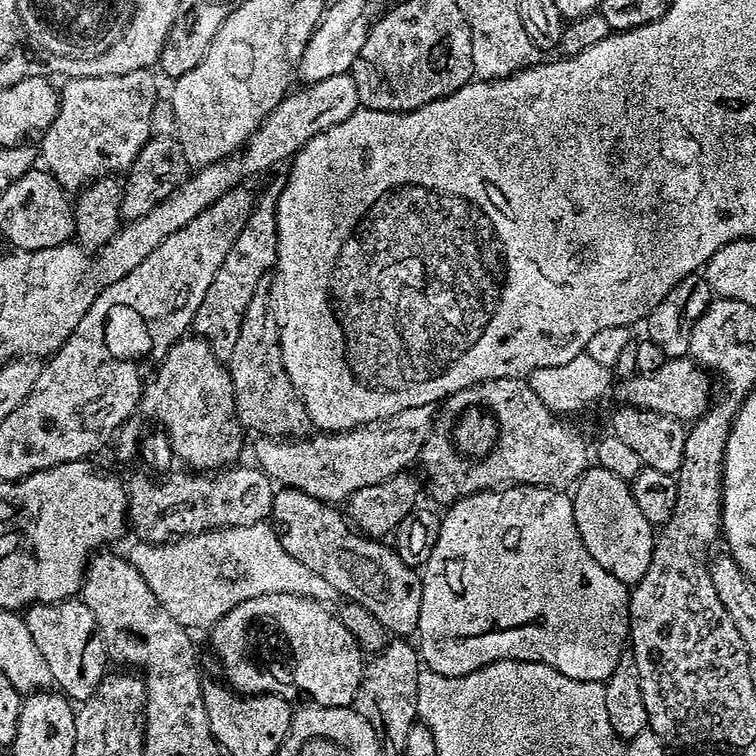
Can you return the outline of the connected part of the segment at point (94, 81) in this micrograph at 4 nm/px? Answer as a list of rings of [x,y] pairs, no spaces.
[[[160,66],[139,68],[133,72],[122,72],[97,76],[95,74],[80,74],[77,80],[72,80],[62,88],[60,110],[54,123],[54,131],[60,139],[60,148],[66,159],[72,163],[72,168],[80,176],[87,178],[102,177],[111,173],[112,168],[131,169],[136,156],[148,145],[154,135],[152,119],[156,116],[156,103],[160,100],[160,92],[168,88],[168,76]]]

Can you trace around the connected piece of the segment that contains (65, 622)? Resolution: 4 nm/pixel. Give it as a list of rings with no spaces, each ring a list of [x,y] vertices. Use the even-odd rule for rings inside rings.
[[[80,598],[58,600],[55,604],[33,604],[27,609],[26,619],[56,669],[59,687],[73,701],[87,701],[109,667],[108,644],[104,641],[106,632],[95,607],[91,603],[83,604]]]

